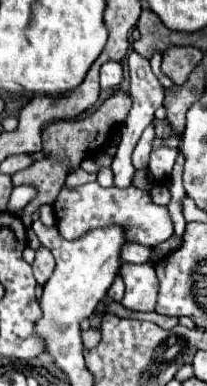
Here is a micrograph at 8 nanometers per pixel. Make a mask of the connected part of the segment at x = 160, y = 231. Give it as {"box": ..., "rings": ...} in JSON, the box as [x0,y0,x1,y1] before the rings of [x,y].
{"box":[53,184,173,246],"rings":[[[83,184],[73,190],[63,188],[53,204],[57,216],[57,230],[65,240],[77,240],[91,228],[123,226],[125,238],[143,246],[157,246],[173,236],[173,222],[165,206],[151,202],[147,190],[139,188],[101,188],[99,184]]]}

